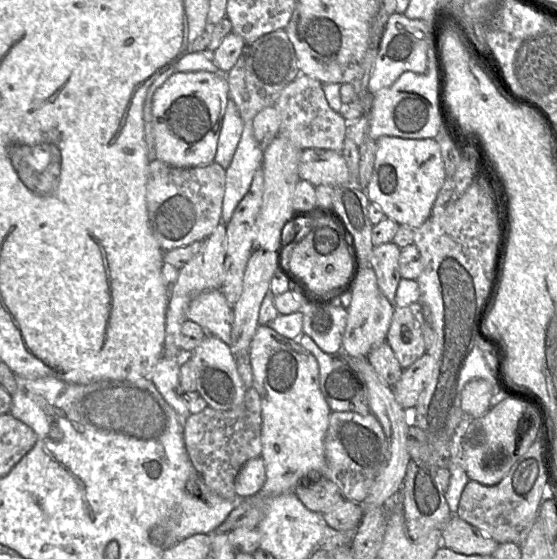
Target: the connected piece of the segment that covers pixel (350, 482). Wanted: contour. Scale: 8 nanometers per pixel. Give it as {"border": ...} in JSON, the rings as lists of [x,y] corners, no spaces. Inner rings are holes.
{"border":[[[331,412],[324,439],[324,454],[327,478],[339,488],[346,500],[360,504],[386,466],[389,447],[382,426],[372,413]]]}

